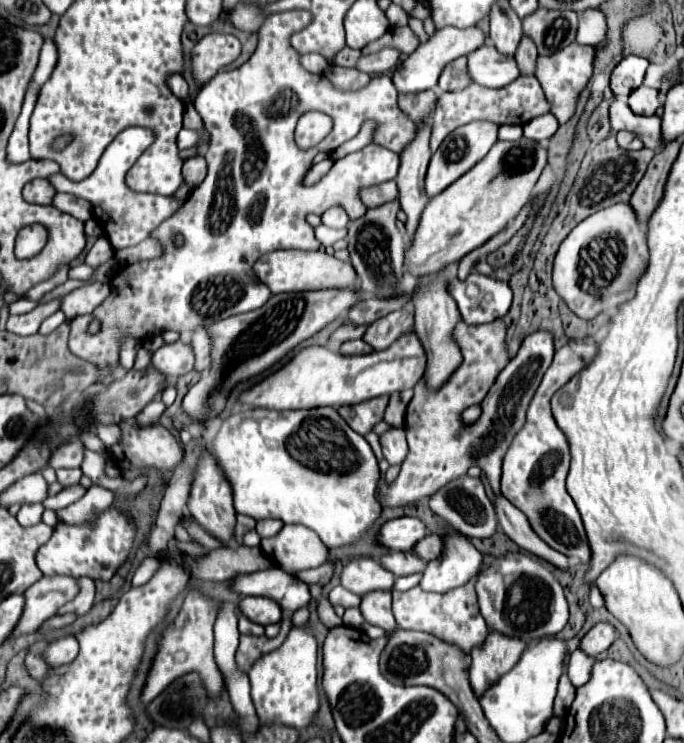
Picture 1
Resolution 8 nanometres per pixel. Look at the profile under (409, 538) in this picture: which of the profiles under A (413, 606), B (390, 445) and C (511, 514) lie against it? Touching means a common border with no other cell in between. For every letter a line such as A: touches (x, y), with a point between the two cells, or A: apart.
A: apart
B: apart
C: apart

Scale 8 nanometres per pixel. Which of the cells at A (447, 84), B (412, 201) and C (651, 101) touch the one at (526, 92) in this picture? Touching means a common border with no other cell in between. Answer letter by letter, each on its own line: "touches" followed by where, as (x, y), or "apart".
A: touches (455, 90)
B: touches (429, 137)
C: apart

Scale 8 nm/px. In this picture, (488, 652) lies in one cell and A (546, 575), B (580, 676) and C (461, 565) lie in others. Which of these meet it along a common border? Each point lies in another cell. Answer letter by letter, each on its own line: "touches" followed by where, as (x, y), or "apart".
A: touches (509, 635)
B: apart
C: apart

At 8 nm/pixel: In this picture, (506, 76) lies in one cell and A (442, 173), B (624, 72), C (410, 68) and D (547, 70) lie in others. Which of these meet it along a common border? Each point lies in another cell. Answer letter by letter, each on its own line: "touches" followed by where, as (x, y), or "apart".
A: apart
B: apart
C: touches (476, 48)
D: apart

